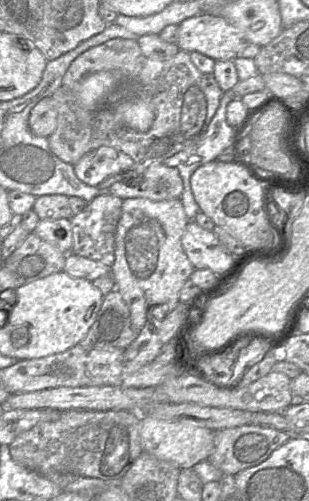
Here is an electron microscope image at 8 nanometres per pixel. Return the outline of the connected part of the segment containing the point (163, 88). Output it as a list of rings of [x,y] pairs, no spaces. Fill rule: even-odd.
[[[114,38],[97,45],[69,66],[60,87],[51,95],[57,109],[57,126],[47,137],[52,152],[63,162],[75,165],[84,155],[101,146],[113,147],[129,155],[133,165],[127,171],[104,179],[97,189],[108,189],[115,182],[130,181],[140,176],[153,164],[189,148],[196,148],[203,140],[208,125],[222,96],[212,74],[200,72],[190,59],[189,52],[179,52],[168,60],[144,56],[136,40]],[[111,71],[116,77],[116,88],[107,95],[107,104],[94,111],[85,110],[78,100],[81,81],[90,73]],[[133,97],[150,97],[155,106],[155,119],[148,131],[134,131],[117,121],[115,106]]]

